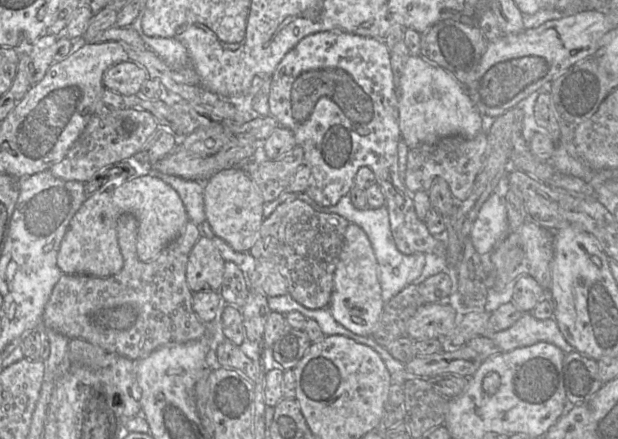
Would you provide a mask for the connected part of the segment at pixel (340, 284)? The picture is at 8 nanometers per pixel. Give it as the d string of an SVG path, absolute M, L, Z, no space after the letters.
M349 223L334 272L334 285L329 310L334 319L351 332L371 336L384 308L379 268L371 242L361 227Z

